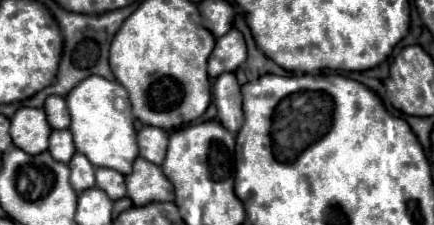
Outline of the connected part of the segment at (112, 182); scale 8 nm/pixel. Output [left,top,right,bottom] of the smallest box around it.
[96,169,126,201]

